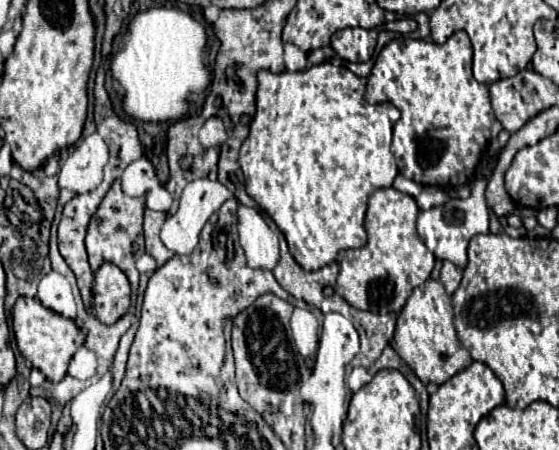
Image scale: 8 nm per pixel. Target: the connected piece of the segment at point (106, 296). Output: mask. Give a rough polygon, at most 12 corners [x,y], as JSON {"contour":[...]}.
{"contour":[[103,263],[93,281],[93,307],[113,325],[131,305],[123,271]]}

